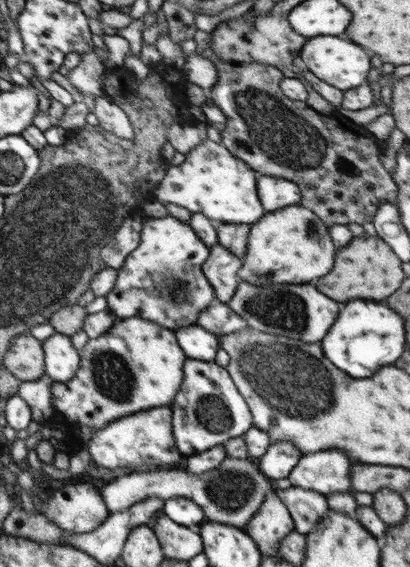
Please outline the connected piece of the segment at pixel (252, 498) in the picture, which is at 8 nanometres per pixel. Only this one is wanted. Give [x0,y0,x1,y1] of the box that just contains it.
[100,458,276,529]

